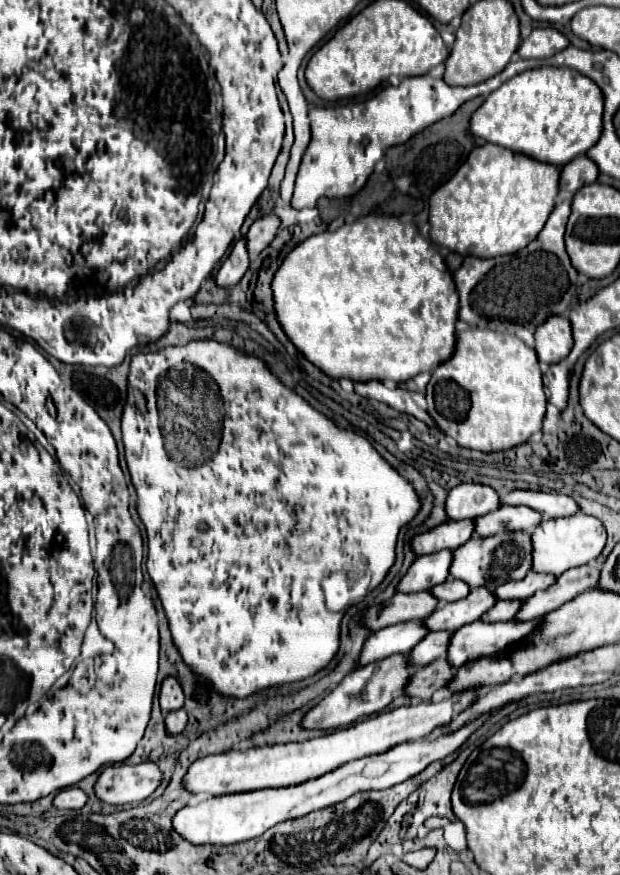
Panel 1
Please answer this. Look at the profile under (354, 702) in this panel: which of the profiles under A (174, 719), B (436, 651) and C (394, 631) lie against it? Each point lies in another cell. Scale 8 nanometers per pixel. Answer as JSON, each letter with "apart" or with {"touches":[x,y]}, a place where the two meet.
{"A":"apart","B":{"touches":[409,662]},"C":{"touches":[381,659]}}

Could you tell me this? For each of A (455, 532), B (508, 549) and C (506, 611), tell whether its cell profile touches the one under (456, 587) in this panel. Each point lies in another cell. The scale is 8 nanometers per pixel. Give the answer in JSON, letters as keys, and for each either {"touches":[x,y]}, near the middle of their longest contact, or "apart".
{"A":"apart","B":{"touches":[461,580]},"C":"apart"}

